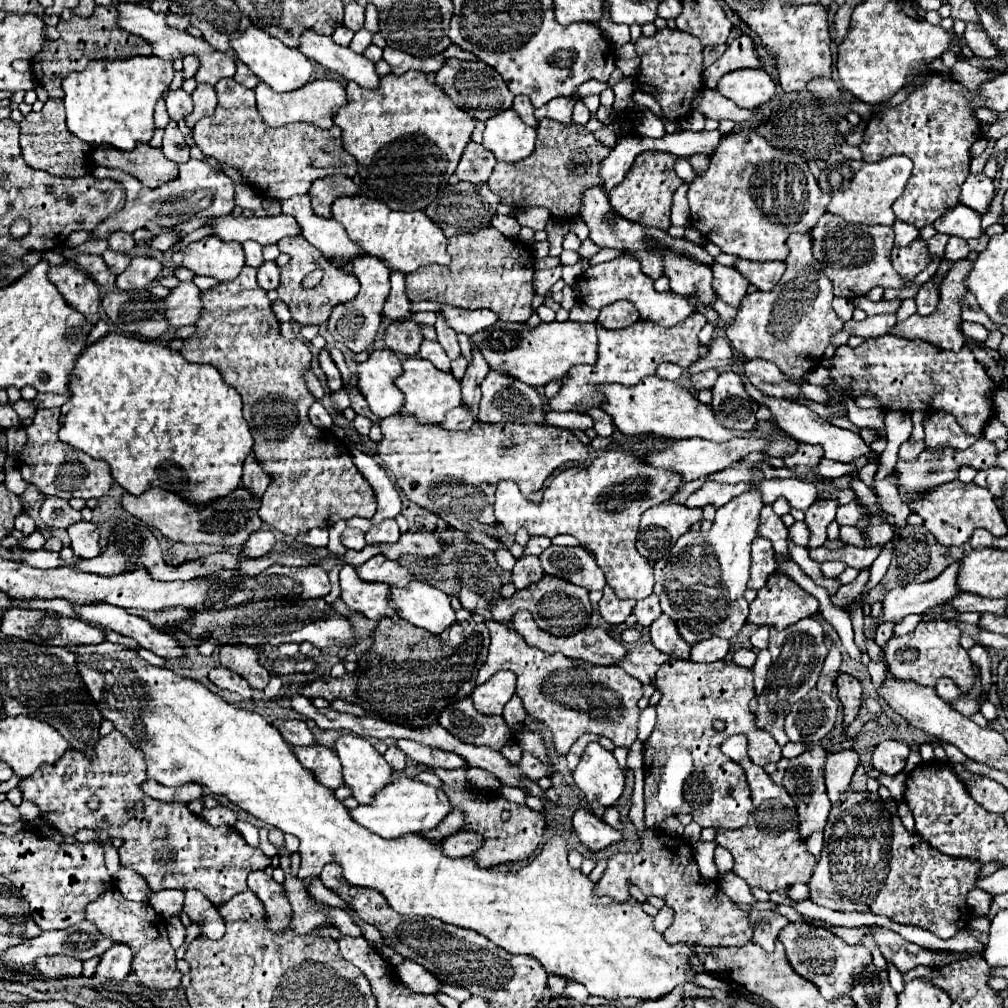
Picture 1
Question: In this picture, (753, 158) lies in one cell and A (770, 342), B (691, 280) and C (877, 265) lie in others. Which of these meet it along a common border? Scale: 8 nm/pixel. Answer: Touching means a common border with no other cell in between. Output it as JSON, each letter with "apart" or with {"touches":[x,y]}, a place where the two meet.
{"A":{"touches":[788,238]},"B":"apart","C":{"touches":[817,221]}}

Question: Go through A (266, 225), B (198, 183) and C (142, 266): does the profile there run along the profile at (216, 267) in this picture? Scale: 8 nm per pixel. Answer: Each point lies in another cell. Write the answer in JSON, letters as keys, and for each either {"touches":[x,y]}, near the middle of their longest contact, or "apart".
{"A":{"touches":[225,241]},"B":"apart","C":"apart"}

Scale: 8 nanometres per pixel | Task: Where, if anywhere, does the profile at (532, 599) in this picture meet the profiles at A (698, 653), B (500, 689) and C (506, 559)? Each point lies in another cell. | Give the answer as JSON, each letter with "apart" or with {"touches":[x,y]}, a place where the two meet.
{"A":"apart","B":"apart","C":"apart"}

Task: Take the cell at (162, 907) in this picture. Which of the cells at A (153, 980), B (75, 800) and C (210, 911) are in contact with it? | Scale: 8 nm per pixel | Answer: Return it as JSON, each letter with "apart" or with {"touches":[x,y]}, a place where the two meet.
{"A":{"touches":[156,912]},"B":{"touches":[168,889]},"C":{"touches":[183,901]}}

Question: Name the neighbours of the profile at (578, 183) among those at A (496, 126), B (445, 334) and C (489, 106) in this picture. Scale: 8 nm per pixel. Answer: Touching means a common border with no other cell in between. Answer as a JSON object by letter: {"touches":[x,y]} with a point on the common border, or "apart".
{"A":{"touches":[525,157]},"B":"apart","C":"apart"}

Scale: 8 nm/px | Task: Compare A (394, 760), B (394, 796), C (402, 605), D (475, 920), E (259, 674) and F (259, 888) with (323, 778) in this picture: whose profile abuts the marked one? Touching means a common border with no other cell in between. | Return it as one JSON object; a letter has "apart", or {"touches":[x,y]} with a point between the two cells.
{"A":"apart","B":"apart","C":"apart","D":{"touches":[309,771]},"E":"apart","F":"apart"}

